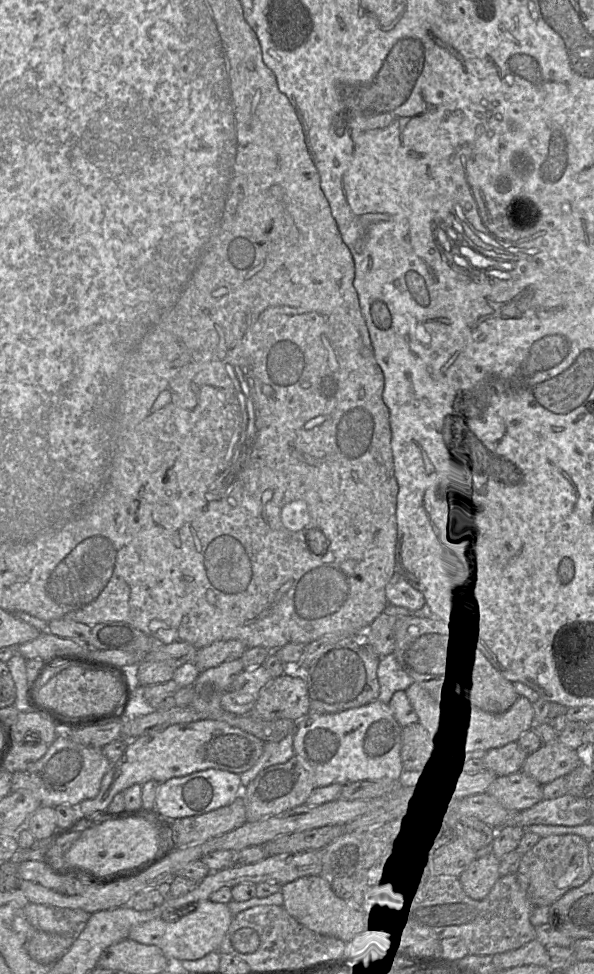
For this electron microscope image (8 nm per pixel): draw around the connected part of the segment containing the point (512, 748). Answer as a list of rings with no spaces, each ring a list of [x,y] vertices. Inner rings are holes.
[[[509,742],[487,750],[482,756],[482,766],[497,776],[505,776],[520,771],[527,755],[518,742]]]

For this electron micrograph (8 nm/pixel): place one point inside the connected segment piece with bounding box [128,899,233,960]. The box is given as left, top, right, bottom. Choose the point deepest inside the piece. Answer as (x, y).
(193, 936)

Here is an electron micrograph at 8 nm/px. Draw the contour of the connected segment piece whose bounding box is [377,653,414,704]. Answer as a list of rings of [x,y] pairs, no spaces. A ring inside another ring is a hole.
[[[393,653],[380,659],[377,676],[380,685],[377,700],[385,704],[389,703],[395,692],[405,691],[414,683],[413,678],[402,670]]]

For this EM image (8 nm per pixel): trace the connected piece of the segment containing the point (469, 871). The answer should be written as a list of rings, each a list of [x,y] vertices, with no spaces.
[[[493,852],[476,859],[458,877],[464,892],[474,900],[484,899],[501,877],[499,860]]]

